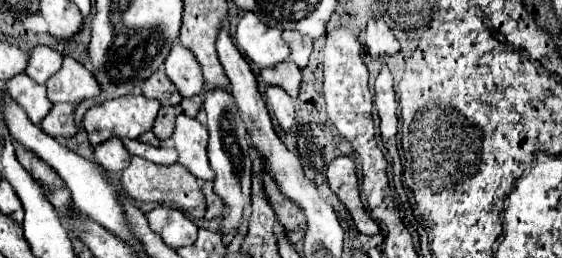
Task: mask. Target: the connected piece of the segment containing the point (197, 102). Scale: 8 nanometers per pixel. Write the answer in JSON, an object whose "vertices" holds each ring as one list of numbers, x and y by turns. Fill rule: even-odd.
{"vertices":[[192,96,192,98,184,98,180,106,184,108,184,114,188,114,188,116,192,118,192,116,196,116,198,110,202,108,202,102,204,102,202,96]]}

